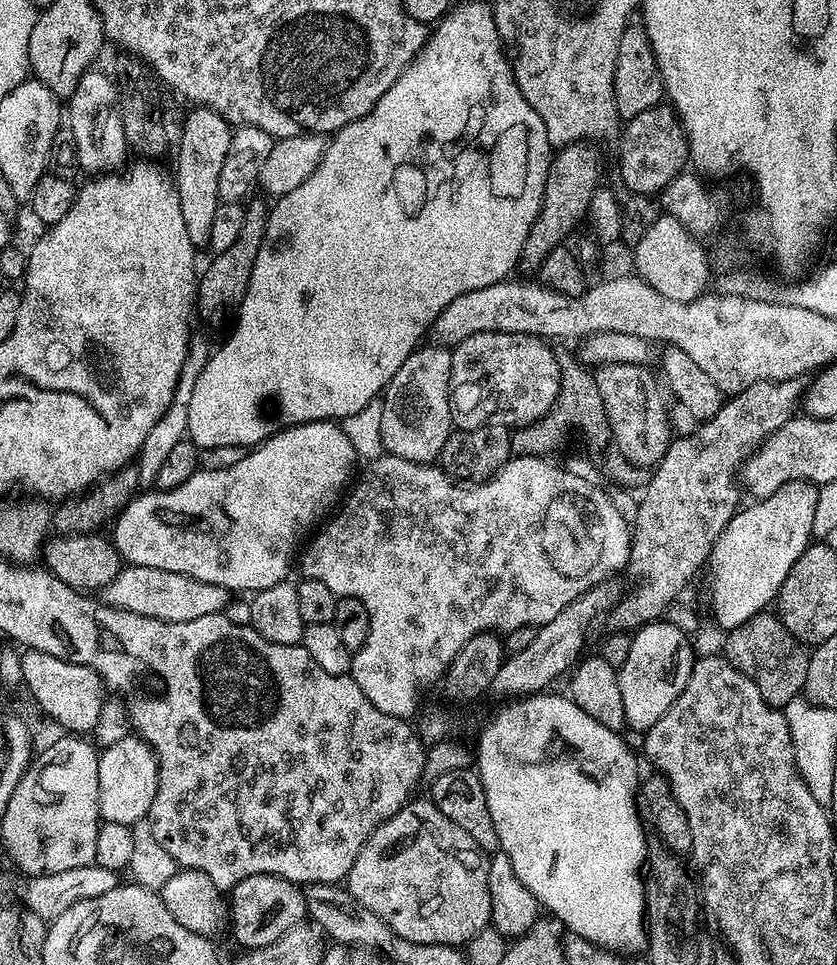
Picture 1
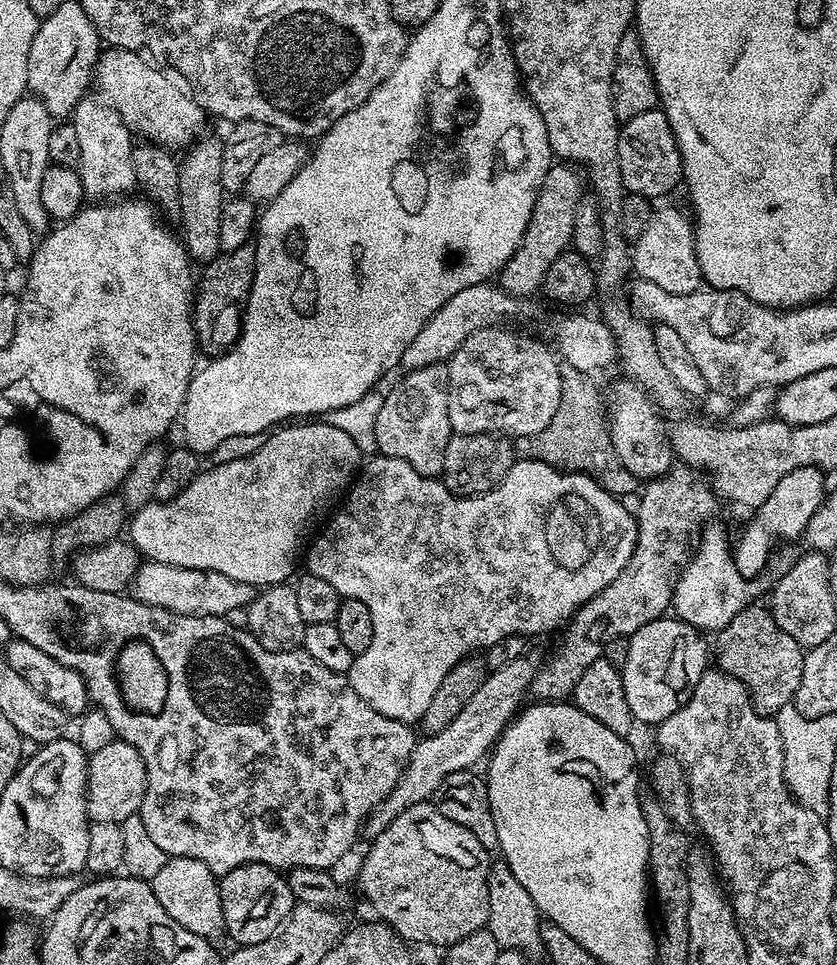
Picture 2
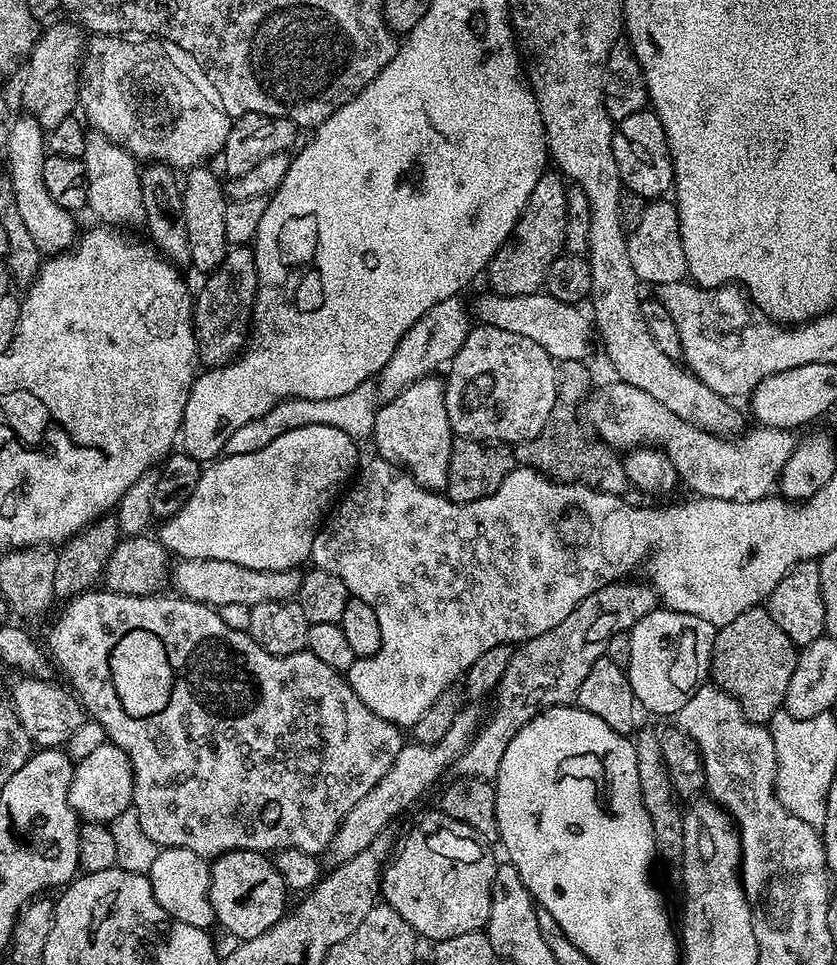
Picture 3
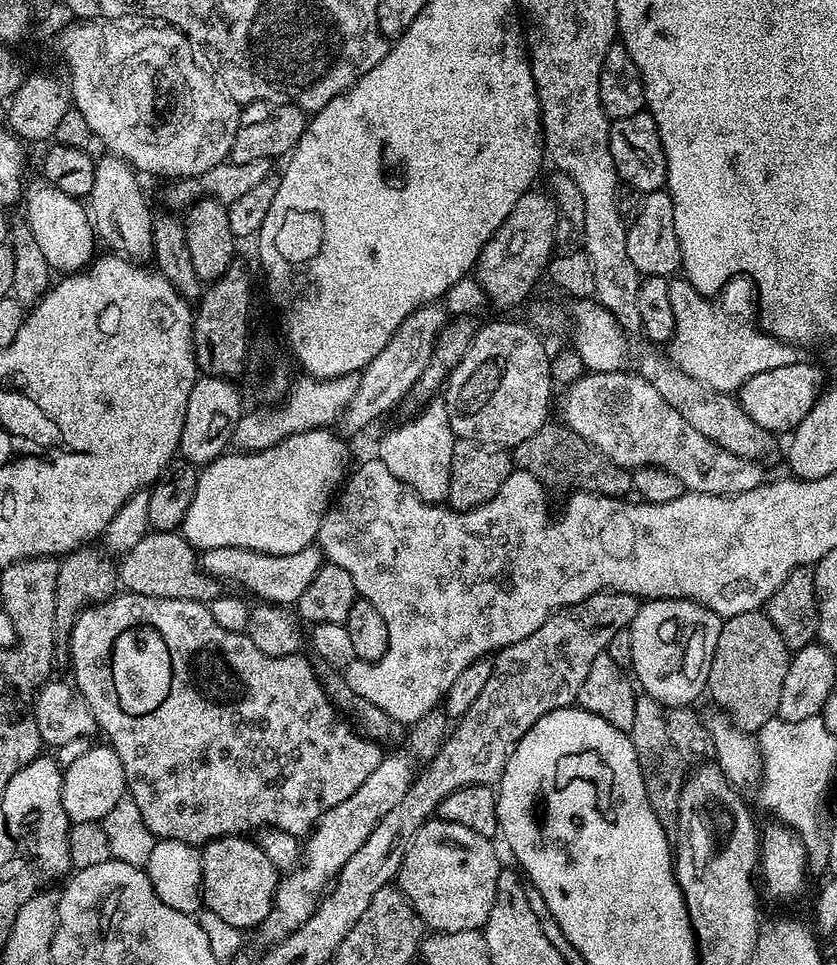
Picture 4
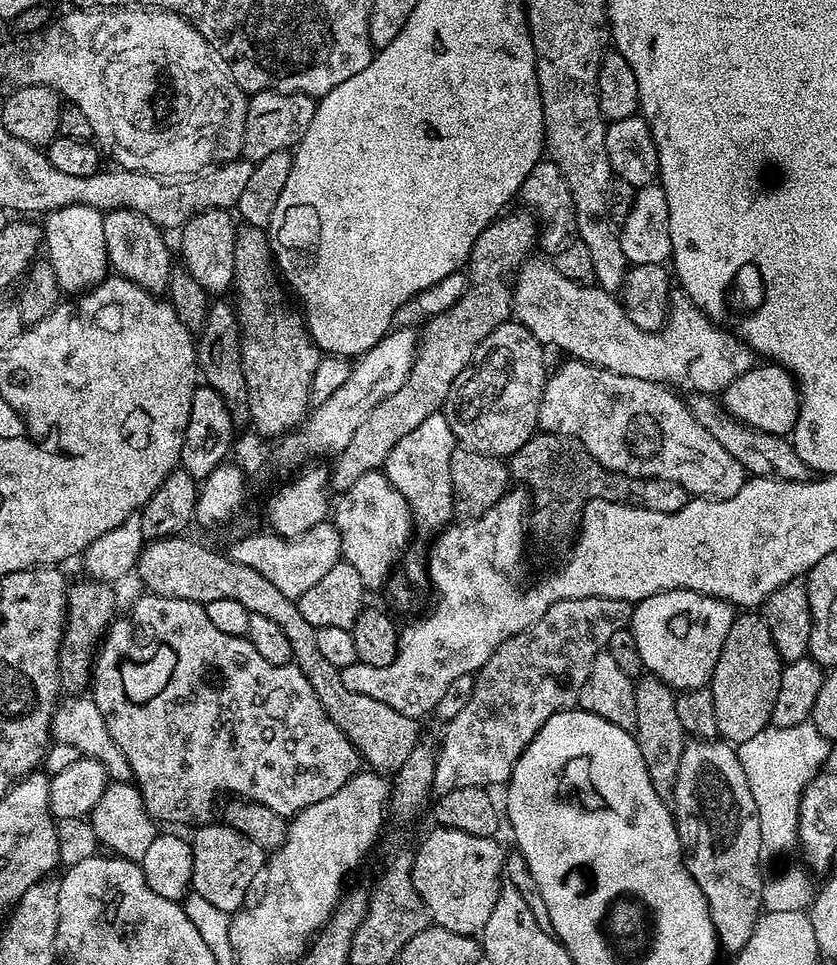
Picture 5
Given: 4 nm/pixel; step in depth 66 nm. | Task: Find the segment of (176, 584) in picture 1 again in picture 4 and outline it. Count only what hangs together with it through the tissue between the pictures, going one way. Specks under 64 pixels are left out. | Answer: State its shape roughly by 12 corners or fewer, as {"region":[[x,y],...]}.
{"region":[[319,547],[272,556],[201,551],[198,563],[261,601],[295,605],[322,563]]}

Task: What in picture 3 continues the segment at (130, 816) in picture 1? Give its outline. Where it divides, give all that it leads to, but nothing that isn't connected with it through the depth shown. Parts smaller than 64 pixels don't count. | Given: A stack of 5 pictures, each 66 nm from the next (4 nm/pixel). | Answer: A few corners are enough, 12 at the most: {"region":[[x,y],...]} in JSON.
{"region":[[107,742],[72,771],[70,806],[84,822],[132,808],[130,758]]}

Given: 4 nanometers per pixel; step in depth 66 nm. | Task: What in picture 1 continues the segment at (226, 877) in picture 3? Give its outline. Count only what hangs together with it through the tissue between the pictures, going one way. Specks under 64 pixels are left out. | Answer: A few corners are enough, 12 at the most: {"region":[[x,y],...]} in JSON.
{"region":[[270,874],[230,889],[241,949],[270,946],[305,923],[304,893]]}

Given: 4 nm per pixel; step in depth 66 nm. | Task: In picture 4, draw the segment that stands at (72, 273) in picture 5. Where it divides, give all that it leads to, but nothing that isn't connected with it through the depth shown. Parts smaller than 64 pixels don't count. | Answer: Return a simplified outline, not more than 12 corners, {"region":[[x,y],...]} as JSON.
{"region":[[43,178],[29,179],[23,215],[49,268],[92,263],[88,209]]}

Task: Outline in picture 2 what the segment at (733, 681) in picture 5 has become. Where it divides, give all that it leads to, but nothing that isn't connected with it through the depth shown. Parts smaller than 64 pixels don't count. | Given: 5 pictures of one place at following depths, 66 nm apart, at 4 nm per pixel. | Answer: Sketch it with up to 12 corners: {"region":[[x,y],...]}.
{"region":[[765,605],[715,633],[714,664],[758,714],[796,699],[805,649]]}

